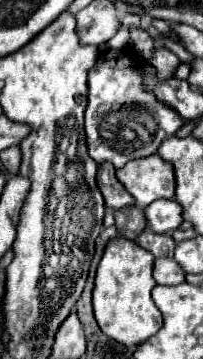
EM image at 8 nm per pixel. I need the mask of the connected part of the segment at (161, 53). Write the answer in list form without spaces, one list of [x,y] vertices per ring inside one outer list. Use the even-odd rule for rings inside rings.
[[[157,46],[155,56],[153,56],[153,60],[149,64],[153,64],[157,68],[159,80],[167,80],[167,78],[173,78],[173,70],[177,68],[179,58],[171,50],[167,50],[163,46]]]

